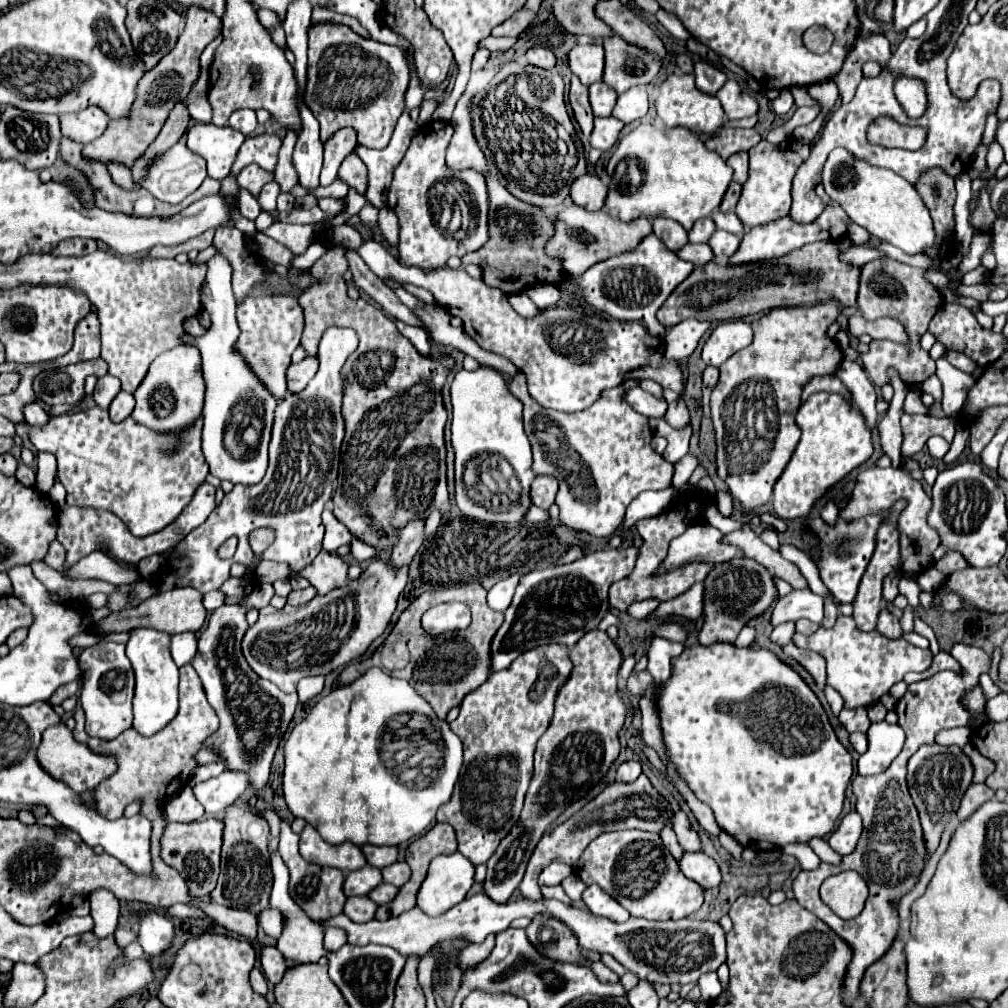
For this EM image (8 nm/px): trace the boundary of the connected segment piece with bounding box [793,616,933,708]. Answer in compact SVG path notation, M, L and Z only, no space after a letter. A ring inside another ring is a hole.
M839 616L837 624L829 630L819 628L813 636L795 634L795 644L805 650L815 650L827 660L827 684L833 686L845 700L845 708L859 708L877 702L889 688L903 680L907 672L925 672L931 668L933 654L931 650L923 650L907 642L905 638L887 640L879 636L877 630L859 632L855 628L855 620L847 616Z

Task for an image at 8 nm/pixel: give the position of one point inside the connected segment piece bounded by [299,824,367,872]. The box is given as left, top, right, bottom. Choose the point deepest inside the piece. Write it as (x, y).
(346, 857)

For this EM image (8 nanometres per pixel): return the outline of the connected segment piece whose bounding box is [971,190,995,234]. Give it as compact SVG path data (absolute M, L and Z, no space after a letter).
M983 190L979 196L977 208L971 212L971 226L973 226L975 234L979 234L979 228L975 228L975 226L985 226L985 230L987 230L989 226L993 226L993 222L995 222L995 212L989 206L989 192Z

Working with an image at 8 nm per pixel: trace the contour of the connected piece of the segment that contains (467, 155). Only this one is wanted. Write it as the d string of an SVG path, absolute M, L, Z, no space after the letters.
M463 94L453 110L451 124L455 128L455 134L447 148L447 166L453 170L473 168L473 170L485 170L485 154L479 148L473 124L471 124L471 94Z

